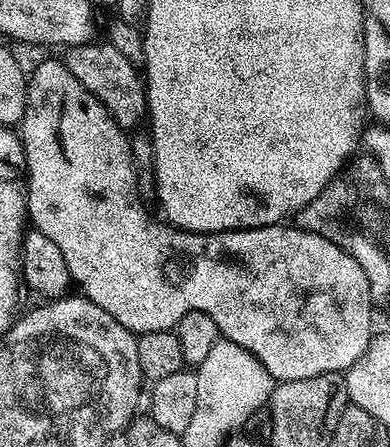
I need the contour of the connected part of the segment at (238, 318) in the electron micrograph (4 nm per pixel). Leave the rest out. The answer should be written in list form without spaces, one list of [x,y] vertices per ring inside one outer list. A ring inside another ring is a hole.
[[[56,58],[56,59],[44,59],[44,60],[42,60],[42,61],[41,61],[41,63],[40,63],[40,64],[38,64],[38,65],[37,65],[37,67],[36,67],[36,68],[34,68],[34,69],[33,69],[33,71],[30,71],[30,74],[29,74],[29,75],[28,75],[28,76],[27,76],[27,80],[28,80],[28,92],[27,92],[27,93],[26,93],[26,109],[25,109],[25,110],[24,110],[24,117],[23,117],[23,119],[21,119],[21,120],[20,120],[20,122],[19,122],[19,124],[18,124],[18,135],[19,135],[19,138],[20,138],[20,139],[21,139],[21,140],[22,140],[22,142],[23,142],[23,144],[24,144],[24,167],[25,167],[25,168],[26,168],[26,215],[27,215],[27,218],[28,218],[28,219],[29,219],[29,220],[30,220],[30,223],[31,223],[31,226],[32,226],[32,227],[33,227],[33,228],[35,228],[35,230],[38,230],[38,231],[41,231],[41,232],[42,232],[42,233],[46,233],[46,237],[50,237],[50,241],[54,241],[54,245],[58,245],[58,249],[62,249],[62,257],[66,257],[66,265],[67,265],[67,266],[68,266],[68,268],[69,268],[69,269],[70,269],[70,273],[71,273],[71,274],[72,274],[72,282],[73,282],[73,284],[75,284],[75,286],[76,286],[76,287],[77,287],[77,288],[78,288],[78,291],[79,291],[79,294],[81,294],[81,295],[83,295],[83,296],[84,296],[84,298],[86,298],[86,299],[89,299],[89,300],[90,300],[90,301],[94,301],[94,305],[98,305],[98,306],[99,306],[99,307],[101,307],[101,308],[102,308],[102,309],[106,309],[106,313],[110,313],[110,317],[114,317],[114,321],[118,321],[118,322],[119,322],[119,323],[120,323],[120,324],[121,324],[121,325],[123,325],[123,327],[124,327],[124,328],[125,328],[125,329],[127,329],[127,331],[131,331],[131,332],[133,332],[133,333],[135,333],[135,334],[136,334],[136,335],[137,335],[137,336],[141,336],[141,335],[145,335],[145,334],[146,334],[146,333],[154,333],[154,332],[155,332],[155,331],[170,331],[170,330],[173,330],[173,328],[175,328],[175,326],[176,326],[176,323],[177,323],[177,322],[178,322],[178,321],[182,321],[182,317],[186,317],[186,313],[190,313],[190,312],[191,312],[191,311],[201,311],[201,312],[202,312],[202,313],[206,313],[206,314],[207,314],[207,315],[209,315],[209,316],[210,316],[210,317],[214,317],[214,325],[218,325],[218,329],[219,329],[219,330],[220,330],[220,333],[221,333],[221,336],[223,336],[223,338],[225,338],[225,339],[228,339],[228,340],[230,340],[230,342],[232,342],[232,343],[233,343],[233,344],[234,344],[234,345],[242,345],[242,349],[246,349],[246,350],[247,350],[247,351],[249,351],[249,352],[250,352],[250,353],[254,353],[254,357],[258,357],[258,361],[262,361],[262,365],[266,365],[266,369],[267,369],[267,370],[268,370],[268,371],[269,371],[269,372],[270,372],[270,374],[272,374],[272,378],[273,378],[273,380],[276,380],[276,381],[279,381],[279,382],[282,382],[282,383],[285,383],[285,382],[286,382],[286,381],[302,381],[302,380],[303,380],[303,379],[305,379],[305,378],[306,378],[306,377],[318,377],[318,376],[319,376],[319,375],[321,375],[321,374],[322,374],[322,373],[347,373],[347,371],[349,371],[349,369],[350,369],[350,368],[352,368],[352,366],[353,366],[353,365],[354,365],[354,361],[358,361],[358,357],[362,357],[362,353],[366,353],[366,349],[367,349],[367,348],[368,348],[368,345],[369,345],[369,343],[371,343],[371,342],[372,342],[372,340],[373,340],[373,338],[374,338],[374,330],[373,330],[373,331],[372,331],[372,299],[373,299],[373,300],[374,300],[374,292],[373,292],[373,289],[372,289],[372,286],[370,286],[370,284],[369,284],[369,283],[368,283],[368,278],[367,278],[367,277],[366,277],[366,275],[365,275],[365,273],[364,273],[364,270],[363,270],[363,269],[362,269],[362,267],[361,267],[361,265],[360,265],[360,262],[358,262],[358,261],[357,261],[357,260],[356,260],[356,259],[355,259],[355,258],[354,258],[354,256],[352,256],[352,255],[351,255],[351,254],[350,254],[350,252],[348,252],[348,251],[343,251],[343,249],[342,249],[342,248],[341,248],[341,247],[340,247],[340,246],[338,246],[338,244],[337,244],[337,243],[335,243],[335,242],[334,242],[334,241],[330,241],[330,240],[329,240],[329,239],[327,239],[327,238],[326,238],[326,237],[322,237],[322,236],[321,236],[321,235],[315,235],[315,234],[314,234],[314,233],[310,233],[310,232],[309,232],[309,231],[303,231],[303,230],[302,230],[302,228],[301,228],[301,227],[297,227],[297,226],[295,226],[295,225],[273,225],[273,226],[271,226],[271,227],[249,227],[249,228],[247,228],[247,229],[237,229],[237,230],[234,230],[234,231],[226,231],[226,232],[223,232],[223,233],[201,233],[201,232],[199,232],[199,231],[181,231],[181,230],[180,230],[180,228],[178,228],[178,227],[174,227],[174,226],[171,226],[171,225],[169,225],[169,224],[168,224],[168,223],[167,223],[167,222],[164,222],[164,221],[159,221],[159,222],[160,222],[160,223],[155,223],[155,221],[154,221],[154,220],[152,220],[152,219],[148,219],[148,211],[147,211],[147,209],[146,209],[146,208],[144,208],[144,207],[143,207],[143,205],[142,205],[142,204],[140,204],[140,195],[139,195],[139,193],[138,193],[138,192],[136,192],[136,163],[135,163],[135,161],[134,161],[134,160],[132,160],[132,147],[131,147],[131,145],[130,145],[130,144],[128,144],[128,139],[127,139],[127,137],[129,137],[129,136],[128,136],[128,135],[127,135],[127,134],[126,134],[126,131],[125,131],[125,130],[124,130],[124,129],[123,129],[123,128],[121,128],[121,127],[120,127],[120,126],[119,126],[119,124],[117,124],[117,123],[116,123],[116,122],[115,122],[115,120],[113,120],[113,119],[112,119],[112,117],[111,117],[111,114],[110,114],[110,113],[109,113],[109,112],[108,112],[108,111],[107,111],[107,110],[106,110],[106,108],[104,108],[104,105],[103,105],[103,102],[102,102],[102,101],[100,101],[100,100],[99,100],[99,99],[98,99],[98,97],[96,97],[96,96],[94,96],[94,94],[93,94],[93,93],[90,93],[90,92],[88,92],[88,91],[87,91],[87,89],[86,89],[86,86],[84,86],[84,85],[82,85],[82,82],[81,82],[81,81],[78,81],[78,78],[76,78],[76,77],[74,77],[74,74],[72,74],[72,73],[71,73],[71,71],[70,71],[70,69],[68,69],[68,68],[67,68],[67,65],[66,65],[66,64],[65,64],[65,63],[64,63],[64,62],[63,62],[63,61],[61,61],[61,60],[60,60],[60,59],[59,59],[59,58]]]

